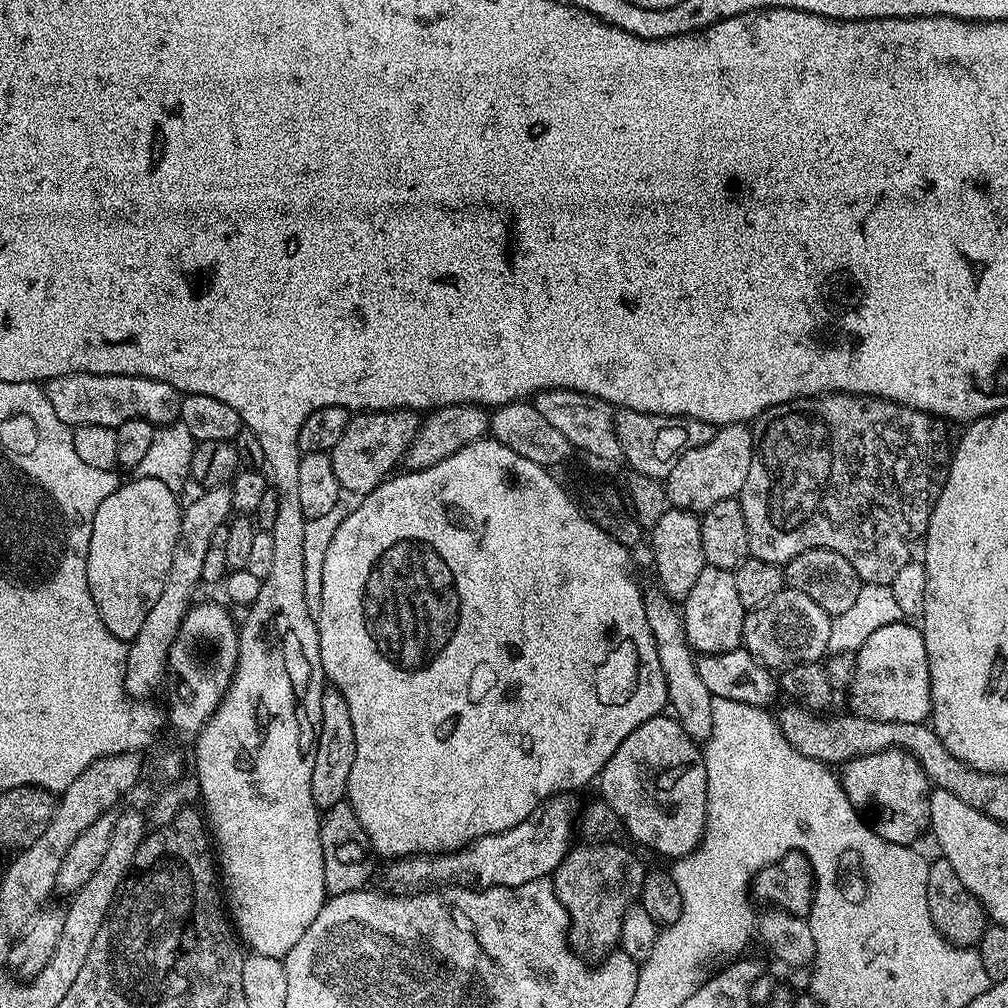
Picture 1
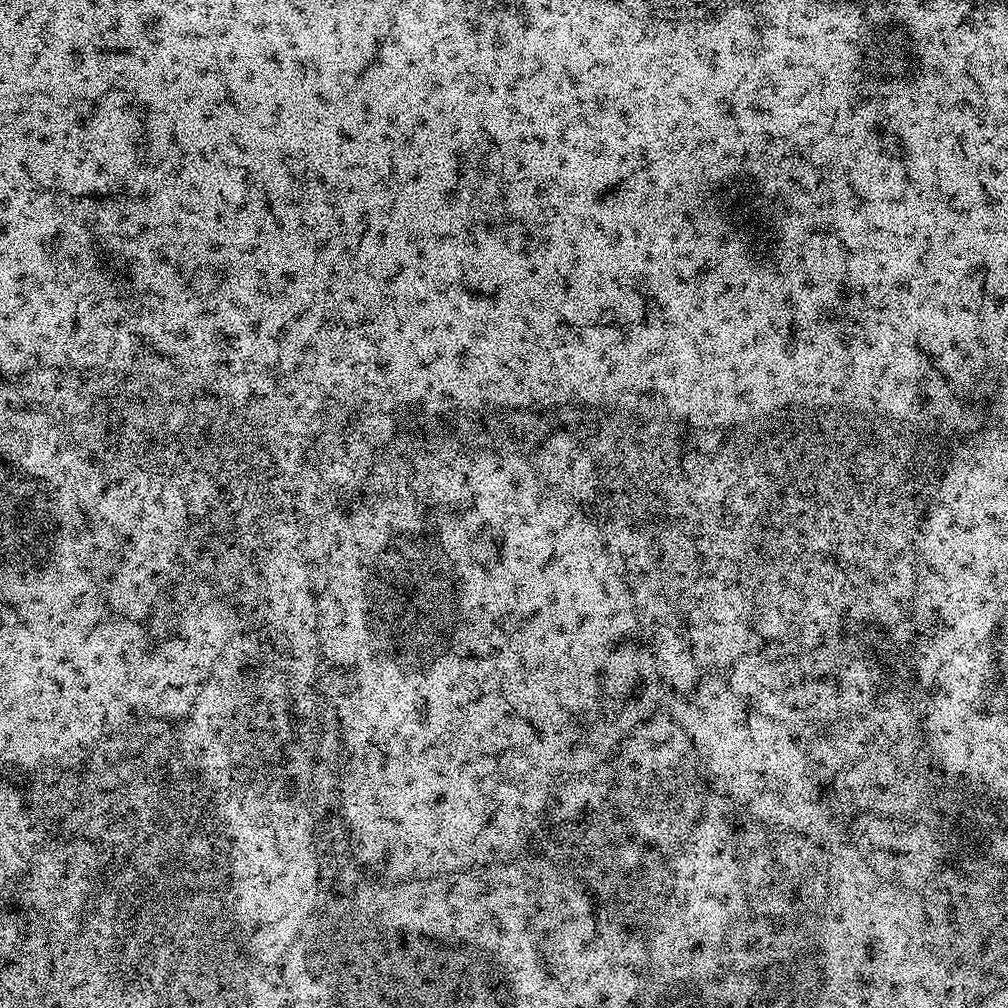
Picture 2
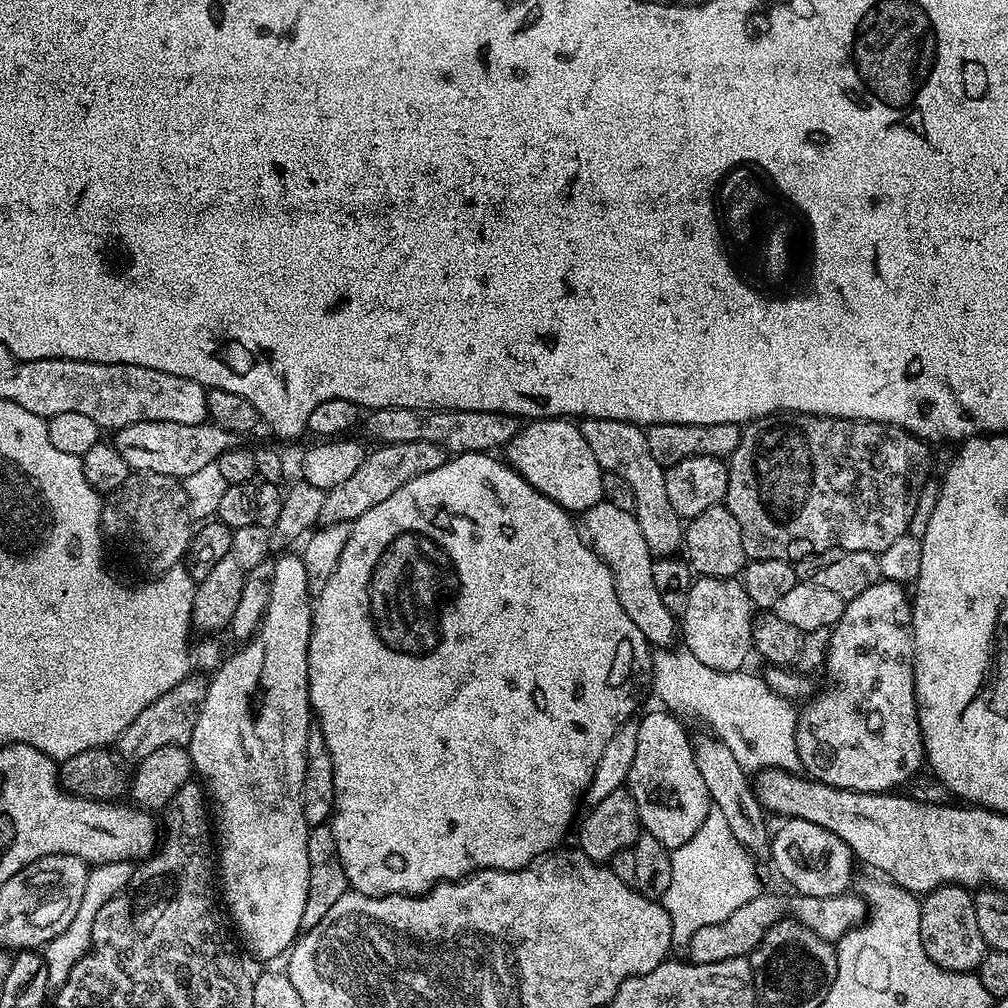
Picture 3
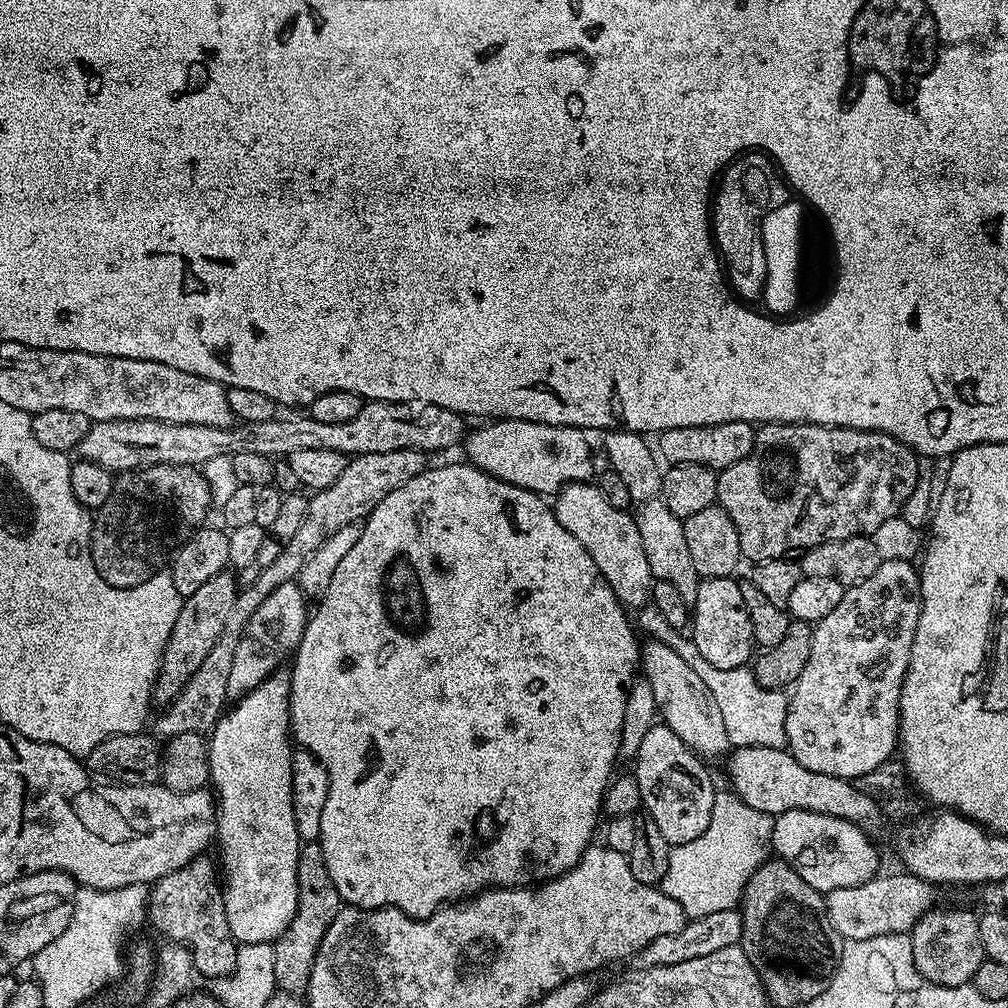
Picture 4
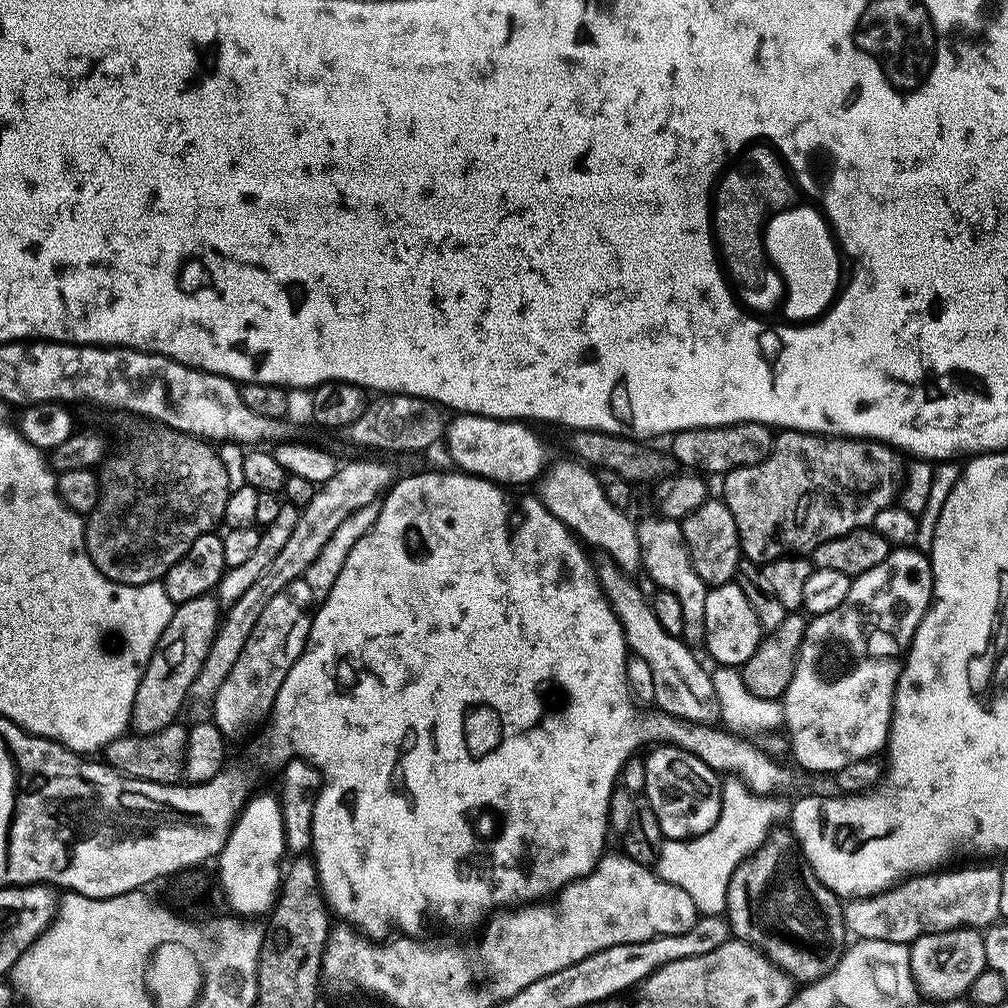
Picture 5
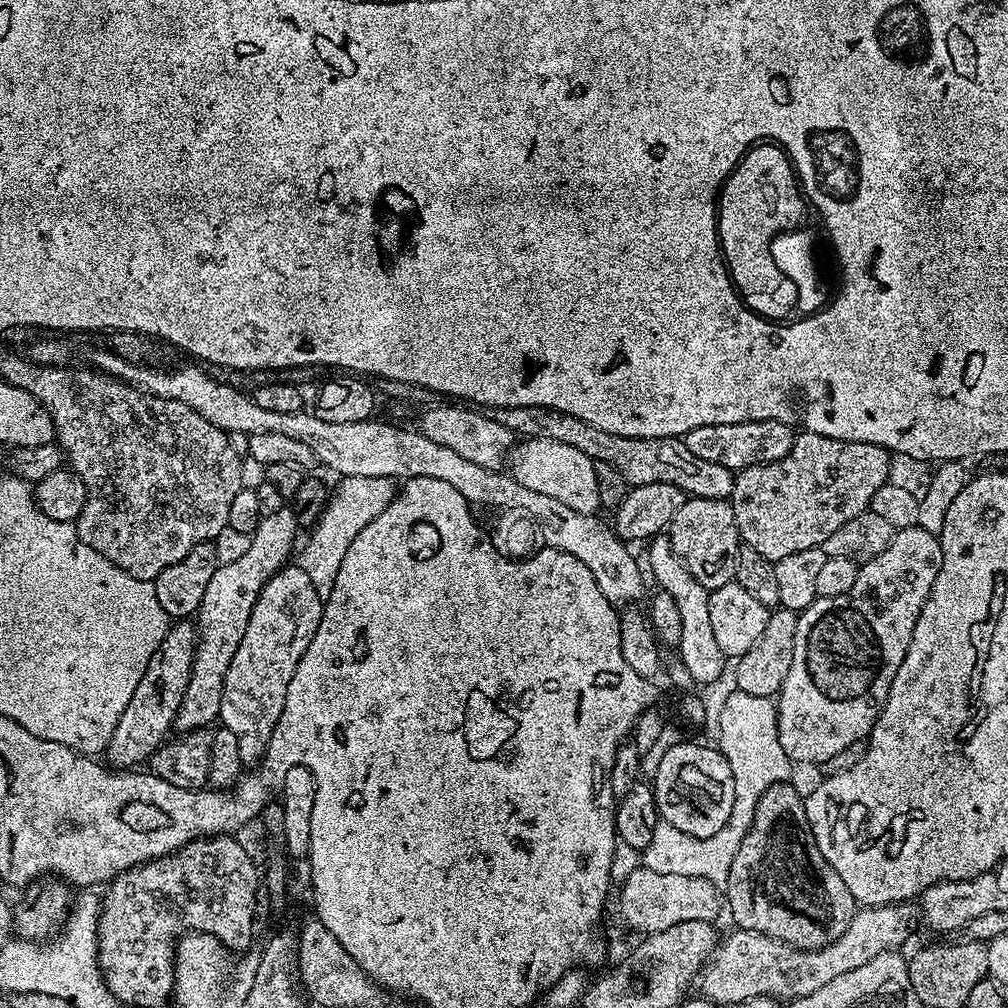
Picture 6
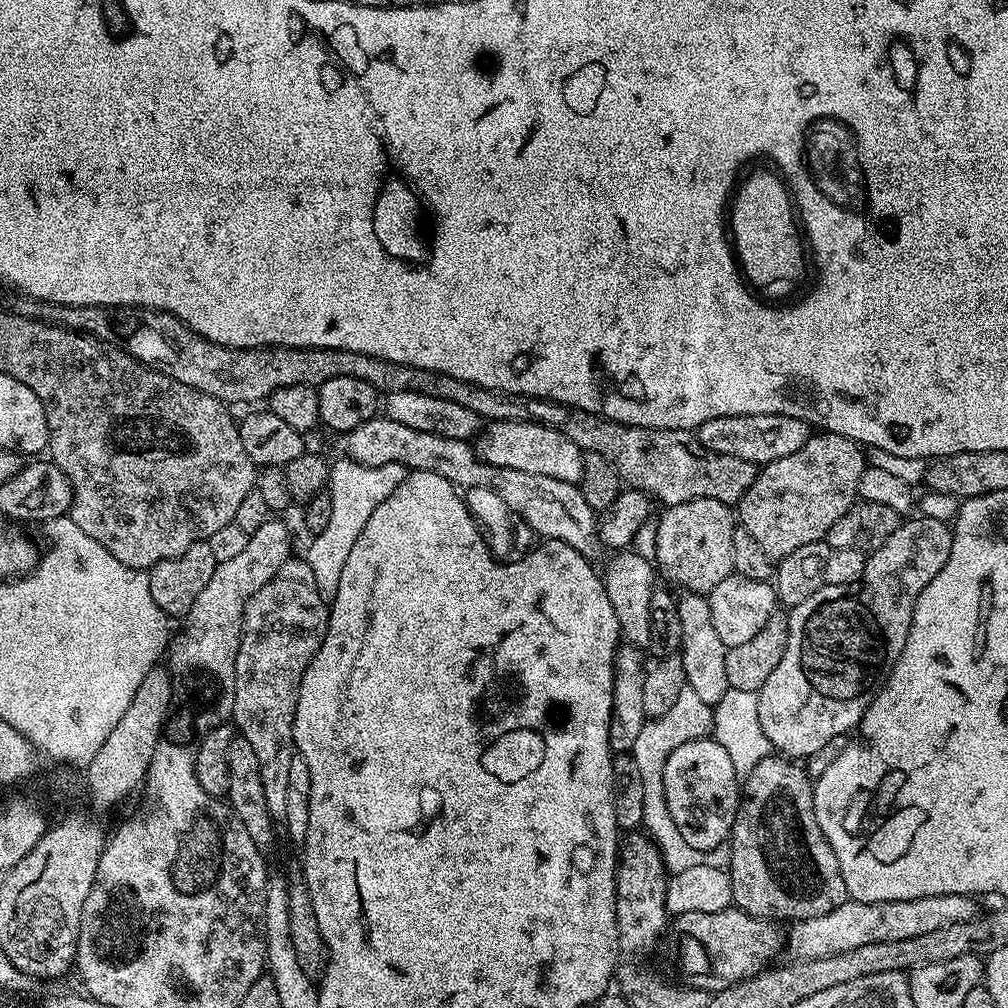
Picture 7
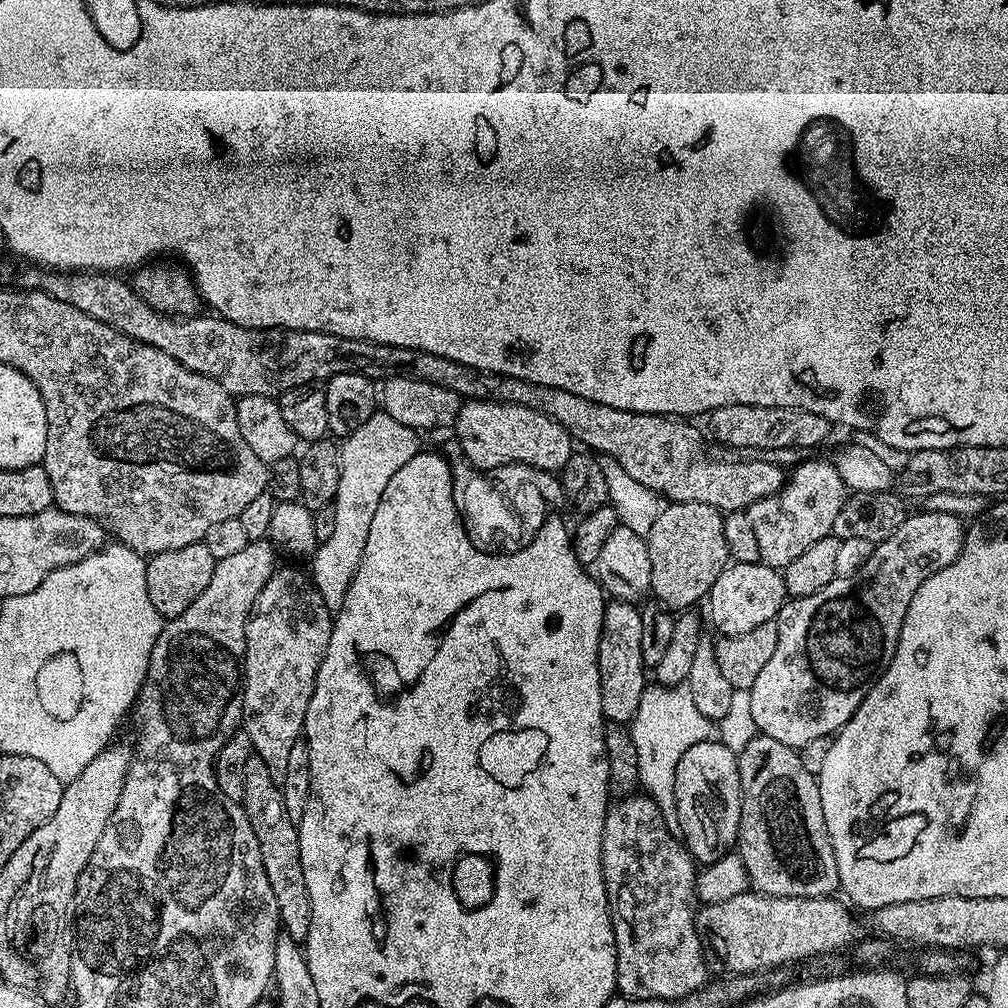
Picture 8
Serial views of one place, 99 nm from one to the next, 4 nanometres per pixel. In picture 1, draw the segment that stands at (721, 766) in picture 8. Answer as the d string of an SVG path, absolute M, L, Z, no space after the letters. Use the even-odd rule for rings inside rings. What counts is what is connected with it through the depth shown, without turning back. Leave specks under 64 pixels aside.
M661 714L642 722L610 754L598 785L603 803L614 810L623 831L660 856L688 856L704 837L708 779L701 745L682 730L680 721Z

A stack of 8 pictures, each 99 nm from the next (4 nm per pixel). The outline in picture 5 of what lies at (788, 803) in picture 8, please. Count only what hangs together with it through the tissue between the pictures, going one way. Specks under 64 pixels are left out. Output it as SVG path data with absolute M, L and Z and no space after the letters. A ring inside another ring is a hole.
M773 827L767 839L758 850L747 856L734 870L728 887L728 907L726 919L731 935L760 949L772 959L782 971L796 982L811 982L822 978L836 963L846 947L844 927L844 904L841 897L832 891L814 874L814 870L804 859L796 837L787 827Z

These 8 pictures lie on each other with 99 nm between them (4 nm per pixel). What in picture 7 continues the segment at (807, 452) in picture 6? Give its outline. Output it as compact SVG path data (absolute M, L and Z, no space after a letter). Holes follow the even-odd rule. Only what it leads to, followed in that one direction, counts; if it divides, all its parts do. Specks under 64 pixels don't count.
M817 431L808 439L806 446L802 446L802 450L794 450L794 454L778 458L757 471L754 482L738 505L739 527L754 537L754 542L766 550L772 561L778 562L786 558L786 554L799 550L809 542L818 542L827 537L830 526L834 526L834 522L838 522L838 518L842 518L842 514L846 514L846 510L850 510L850 506L856 503L865 467L865 449L855 440L842 434Z

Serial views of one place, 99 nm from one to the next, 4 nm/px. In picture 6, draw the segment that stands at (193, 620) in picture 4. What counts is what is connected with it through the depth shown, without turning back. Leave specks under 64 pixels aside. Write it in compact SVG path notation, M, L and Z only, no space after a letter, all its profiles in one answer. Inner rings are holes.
M176 622L162 638L154 658L146 666L146 674L138 681L118 726L106 749L107 763L116 770L132 770L147 761L156 749L169 739L172 724L177 723L176 711L182 706L182 694L186 694L186 682L190 682L192 663L196 653L196 625L192 622Z

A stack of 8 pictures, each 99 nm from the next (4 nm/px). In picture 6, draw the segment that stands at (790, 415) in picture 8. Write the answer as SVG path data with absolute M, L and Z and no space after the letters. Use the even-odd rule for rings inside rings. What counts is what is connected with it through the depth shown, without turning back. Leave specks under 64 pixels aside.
M751 420L750 422L734 422L733 424L715 424L714 426L698 426L698 430L690 430L684 435L686 450L694 454L694 458L702 458L706 462L718 462L733 470L762 466L770 462L778 462L790 454L797 433L793 425L777 420Z

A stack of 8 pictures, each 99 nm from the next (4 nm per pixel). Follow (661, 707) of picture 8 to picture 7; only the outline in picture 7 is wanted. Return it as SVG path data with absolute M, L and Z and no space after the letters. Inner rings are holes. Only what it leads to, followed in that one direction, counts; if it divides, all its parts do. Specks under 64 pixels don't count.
M684 688L682 694L674 701L674 706L666 710L666 714L649 719L642 726L642 734L638 734L638 742L634 742L631 750L631 756L638 762L638 770L645 776L642 782L643 788L646 789L646 798L642 802L642 818L644 819L643 831L656 844L660 851L660 857L664 860L664 867L669 873L675 874L682 870L690 870L690 866L699 864L709 864L719 868L727 868L728 858L730 855L727 847L721 846L712 849L711 852L694 850L686 846L686 838L678 834L674 822L664 805L664 787L662 778L664 777L664 767L666 758L678 750L678 746L685 744L687 740L703 740L712 732L713 705L702 702L694 690Z

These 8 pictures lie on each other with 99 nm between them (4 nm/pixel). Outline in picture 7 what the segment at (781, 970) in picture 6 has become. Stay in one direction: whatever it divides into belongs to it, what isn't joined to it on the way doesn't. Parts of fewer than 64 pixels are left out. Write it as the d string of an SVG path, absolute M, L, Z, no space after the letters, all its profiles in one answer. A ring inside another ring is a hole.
M938 894L926 898L910 898L909 900L891 900L890 902L862 902L848 899L838 910L830 910L830 914L798 920L786 932L786 952L793 961L813 960L814 958L830 958L834 954L846 954L846 950L858 950L858 946L866 946L870 942L902 942L902 938L919 938L921 934L931 934L933 930L947 930L958 922L970 922L978 914L977 901L970 896L958 894Z

